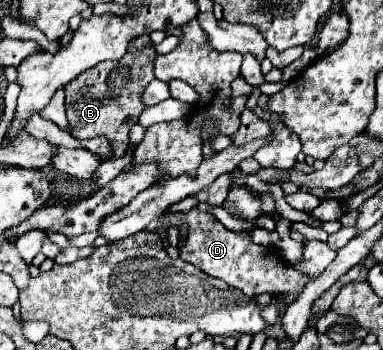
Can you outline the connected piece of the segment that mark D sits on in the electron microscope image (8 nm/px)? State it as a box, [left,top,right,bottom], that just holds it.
[164,211,310,297]

